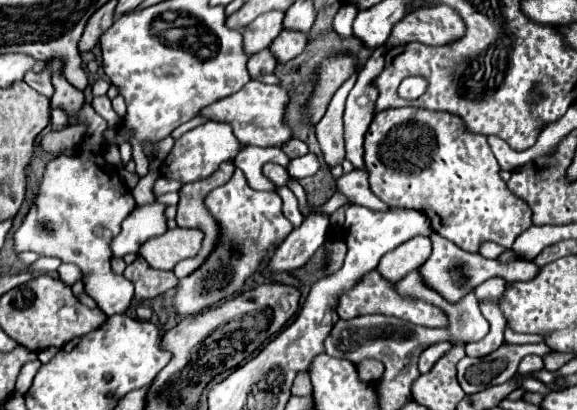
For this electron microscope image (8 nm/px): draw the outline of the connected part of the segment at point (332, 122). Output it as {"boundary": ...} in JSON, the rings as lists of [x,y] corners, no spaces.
{"boundary":[[[350,76],[338,92],[332,96],[326,116],[316,124],[316,136],[320,142],[320,148],[324,152],[326,164],[332,168],[336,162],[342,164],[344,160],[344,136],[342,136],[342,114],[344,114],[344,102],[348,92],[352,90],[356,82],[356,76]]]}

